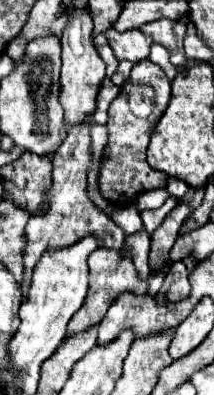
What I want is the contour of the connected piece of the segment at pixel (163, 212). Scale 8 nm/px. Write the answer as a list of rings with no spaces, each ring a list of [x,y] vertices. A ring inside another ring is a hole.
[[[169,197],[159,209],[145,211],[145,213],[143,213],[143,219],[145,219],[145,229],[147,229],[147,233],[153,233],[153,231],[163,223],[163,219],[167,217],[167,213],[169,213],[177,203],[179,203],[179,201],[177,201],[175,197]]]

